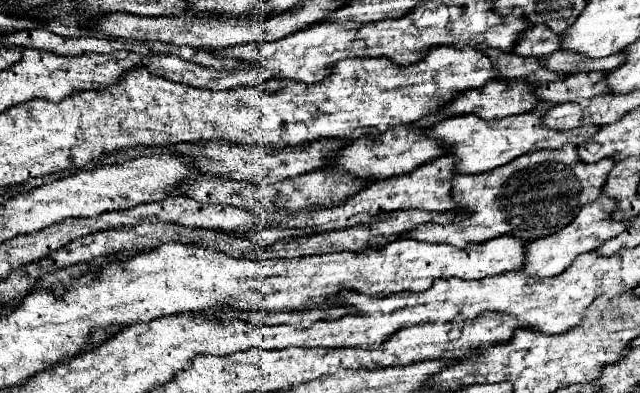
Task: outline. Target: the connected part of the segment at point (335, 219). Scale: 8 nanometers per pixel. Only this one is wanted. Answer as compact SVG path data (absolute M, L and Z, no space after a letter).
M435 158L433 162L417 166L409 174L399 174L383 180L375 180L365 190L359 190L353 194L353 198L347 198L341 202L341 206L331 206L331 208L319 208L319 232L323 230L333 230L337 228L347 228L347 226L357 226L363 222L369 222L371 216L381 214L381 212L393 212L393 210L453 210L453 200L451 200L451 178L453 178L453 164L455 158Z

